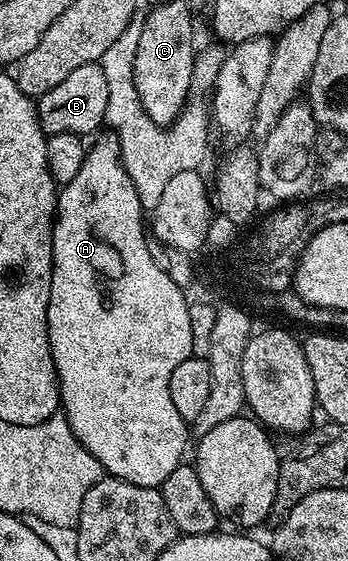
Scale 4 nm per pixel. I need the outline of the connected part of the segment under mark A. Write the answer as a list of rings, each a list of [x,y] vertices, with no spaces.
[[[115,134],[100,135],[94,145],[87,149],[87,157],[73,182],[62,185],[57,196],[57,215],[51,231],[51,289],[47,307],[47,341],[51,343],[51,357],[55,363],[55,373],[59,375],[59,398],[62,415],[67,417],[69,426],[76,438],[83,443],[99,461],[102,469],[114,479],[127,481],[146,488],[160,487],[165,478],[176,469],[184,459],[183,451],[187,448],[189,424],[177,414],[173,407],[173,398],[169,395],[169,378],[181,362],[193,354],[193,326],[189,326],[191,304],[187,292],[177,282],[173,282],[165,270],[161,270],[149,254],[148,233],[145,231],[145,209],[134,188],[133,179],[129,178],[125,166],[119,157],[119,140]]]

